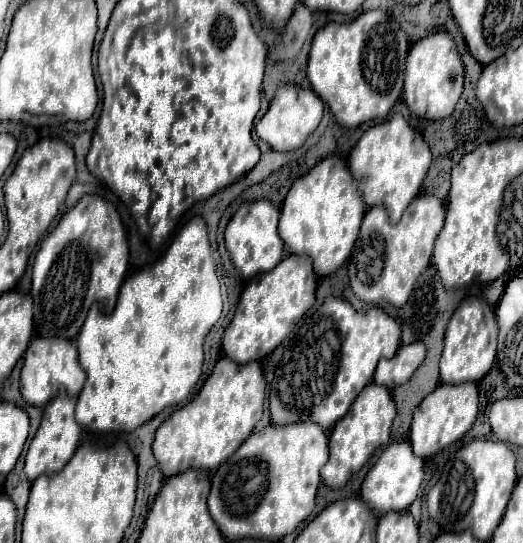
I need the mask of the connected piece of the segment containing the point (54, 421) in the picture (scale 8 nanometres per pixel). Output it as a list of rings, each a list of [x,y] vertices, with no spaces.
[[[57,395],[51,403],[47,403],[43,411],[43,421],[29,445],[25,467],[23,467],[27,479],[35,481],[43,473],[47,475],[59,473],[65,467],[65,463],[73,457],[79,445],[79,437],[81,437],[81,427],[75,423],[75,399],[71,399],[69,395]]]

